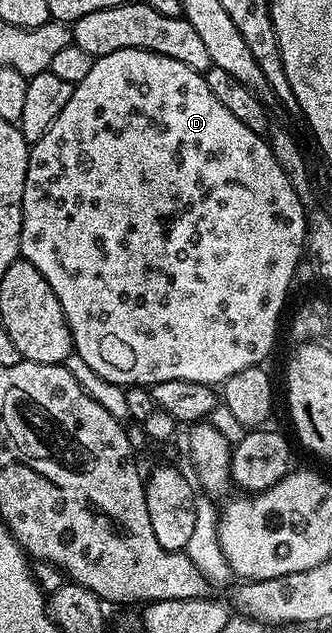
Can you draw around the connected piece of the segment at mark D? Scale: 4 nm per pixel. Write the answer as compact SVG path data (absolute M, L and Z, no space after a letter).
M117 49L117 53L109 53L109 54L108 54L108 55L100 55L100 56L98 56L98 58L96 58L96 60L95 60L95 64L94 64L94 65L93 65L93 69L89 69L89 74L88 74L88 75L87 75L87 76L85 76L85 78L84 78L84 79L83 79L83 80L82 80L82 81L81 81L81 82L80 82L80 83L77 83L77 84L74 84L74 86L72 86L72 88L71 88L71 96L70 96L70 97L69 97L69 101L68 101L68 102L67 102L67 103L66 103L66 104L65 104L65 109L61 109L61 113L60 113L60 114L59 114L59 116L58 116L58 117L57 117L57 121L53 121L53 125L49 125L49 129L48 129L48 130L47 130L47 132L46 132L46 133L45 133L45 137L41 137L41 141L37 141L37 142L36 142L36 143L32 143L32 144L30 144L30 147L29 147L29 161L28 161L28 162L27 162L27 176L26 176L26 177L25 177L25 193L24 193L24 194L23 194L23 220L22 220L22 221L21 221L21 237L20 237L20 238L19 238L19 253L20 253L20 256L22 256L22 258L25 258L25 259L27 259L27 260L29 260L29 261L30 261L30 263L31 263L31 264L33 264L33 266L34 266L34 267L35 267L35 268L36 268L36 269L37 269L37 273L41 273L41 277L45 277L45 281L49 281L49 289L53 289L53 293L57 293L57 301L61 301L61 309L62 309L62 310L63 310L63 312L64 312L64 313L65 313L65 321L66 321L66 322L67 322L67 324L68 324L68 325L69 325L69 329L70 329L70 330L71 330L71 345L72 345L72 348L73 348L73 351L74 351L74 354L77 354L77 355L79 355L79 356L80 356L80 357L81 357L81 361L85 361L85 365L89 365L89 369L93 369L93 373L98 373L98 374L99 374L99 376L100 376L100 377L105 377L105 381L113 381L113 382L114 382L114 383L118 383L118 384L119 384L119 386L120 386L120 387L122 387L122 388L124 388L124 389L126 389L126 388L129 388L129 387L133 387L133 386L137 386L137 387L145 387L145 388L150 388L150 386L151 386L151 384L153 384L153 383L160 383L160 382L161 382L161 381L201 381L201 385L222 385L222 384L224 384L224 383L225 383L225 382L226 382L226 380L227 380L227 379L228 379L228 378L229 378L229 377L233 377L233 375L234 375L234 374L235 374L235 373L239 373L239 372L241 372L241 371L242 371L242 370L243 370L243 369L249 369L249 367L250 367L250 366L255 366L255 367L257 367L257 366L260 366L260 364L262 364L262 363L263 363L263 362L264 362L264 360L262 360L262 359L263 359L263 358L265 358L265 357L266 357L266 355L267 355L267 354L269 354L269 353L270 353L270 351L271 351L271 350L273 350L273 349L274 349L274 347L275 347L275 334L277 334L277 333L278 333L278 331L279 331L279 314L281 314L281 313L282 313L282 311L283 311L283 306L285 306L285 305L286 305L286 303L287 303L287 290L289 290L289 289L290 289L290 287L291 287L291 215L295 215L295 214L296 214L296 215L297 215L297 216L298 216L298 215L299 215L299 214L300 214L300 211L301 211L301 210L300 210L300 206L299 206L299 203L298 203L298 199L297 199L297 195L296 195L296 193L295 193L295 192L294 192L294 191L293 191L293 188L292 188L292 186L291 186L291 185L289 185L289 178L288 178L288 177L285 177L285 172L284 172L284 170L283 170L283 169L281 169L281 165L279 165L279 164L278 164L278 163L277 163L277 159L276 159L276 158L275 158L275 156L274 156L274 153L273 153L273 149L272 149L272 148L271 148L271 146L270 146L270 144L269 144L269 143L268 143L268 140L267 140L267 139L266 139L266 138L264 138L264 136L263 136L263 135L258 135L258 134L257 134L257 133L253 133L253 129L248 129L248 128L247 128L247 127L246 127L246 125L245 125L245 124L243 124L243 122L241 122L241 121L237 121L237 117L233 117L233 113L229 113L229 109L225 109L225 105L221 105L221 101L217 101L217 97L213 97L213 92L212 92L212 91L210 91L210 89L209 89L209 85L208 85L208 84L207 84L207 80L206 80L206 78L204 78L204 76L203 76L203 75L202 75L202 74L200 74L200 72L197 72L197 71L194 71L194 70L193 70L193 69L189 69L189 65L181 65L181 61L173 61L173 57L165 57L165 56L164 56L164 55L162 55L162 54L161 54L161 53L153 53L153 52L152 52L152 51L142 51L142 50L141 50L141 49Z

